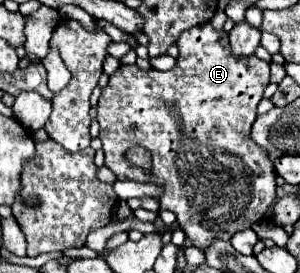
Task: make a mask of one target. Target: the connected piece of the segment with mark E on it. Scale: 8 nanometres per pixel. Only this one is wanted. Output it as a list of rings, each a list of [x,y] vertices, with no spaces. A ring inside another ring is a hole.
[[[205,23],[205,25],[197,25],[189,31],[185,31],[179,41],[177,41],[177,47],[179,47],[179,57],[177,57],[177,65],[169,71],[157,71],[157,69],[149,69],[149,71],[141,71],[137,65],[121,65],[111,77],[109,77],[109,85],[103,89],[101,97],[99,97],[99,125],[101,125],[101,131],[99,131],[99,139],[103,141],[103,151],[105,151],[105,165],[115,173],[117,179],[125,181],[125,179],[131,179],[131,181],[139,181],[139,183],[153,183],[157,187],[163,189],[163,193],[157,197],[159,201],[159,209],[167,209],[167,211],[173,211],[177,215],[177,221],[181,225],[181,229],[185,231],[187,239],[201,251],[205,251],[213,241],[221,239],[221,241],[229,241],[237,231],[241,229],[247,229],[251,227],[253,223],[261,221],[263,215],[267,213],[267,209],[275,203],[275,169],[273,169],[273,163],[265,157],[265,151],[261,147],[257,147],[251,137],[249,137],[249,131],[251,131],[251,125],[257,117],[257,103],[261,101],[263,97],[263,89],[267,87],[269,83],[269,63],[257,59],[257,57],[243,57],[241,61],[233,59],[231,53],[229,53],[229,39],[219,35],[211,23]],[[133,145],[143,145],[145,149],[149,149],[149,153],[153,155],[153,173],[141,173],[141,169],[133,169],[133,165],[125,165],[125,149],[131,149]]]

